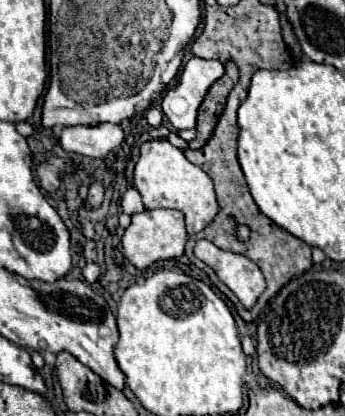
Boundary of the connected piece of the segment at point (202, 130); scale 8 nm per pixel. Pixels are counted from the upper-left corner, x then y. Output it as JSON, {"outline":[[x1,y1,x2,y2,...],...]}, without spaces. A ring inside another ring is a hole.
{"outline":[[233,61,225,63,225,73,223,77,219,77,207,91,199,111,197,111,197,137,193,141,189,141,189,149,201,149,207,139,213,135,215,123,219,121,219,115,225,109,227,103,227,95,231,93,231,89,235,87,239,75,237,75,237,65]]}

